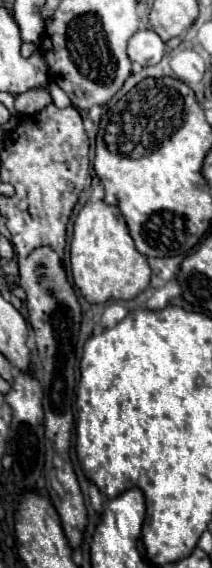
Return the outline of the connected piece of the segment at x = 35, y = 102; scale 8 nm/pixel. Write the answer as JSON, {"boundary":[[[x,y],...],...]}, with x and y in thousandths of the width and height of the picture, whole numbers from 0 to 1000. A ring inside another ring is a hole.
{"boundary":[[[132,158],[113,165],[85,165],[75,169],[75,201],[94,208],[123,208],[123,204],[151,204],[170,201],[179,194],[198,194],[217,183],[236,183],[236,165],[217,158]]]}

